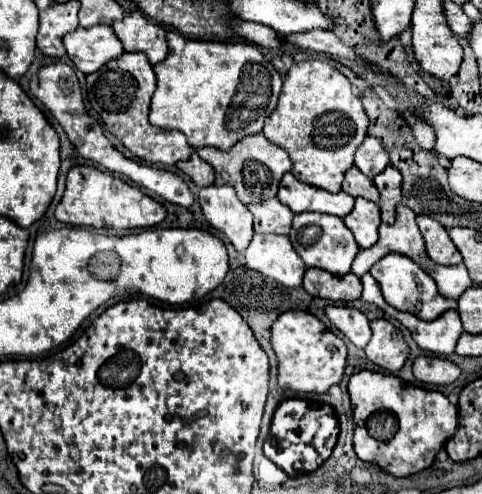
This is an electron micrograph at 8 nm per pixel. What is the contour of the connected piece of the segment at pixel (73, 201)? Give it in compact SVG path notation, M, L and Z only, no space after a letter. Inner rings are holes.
M77 165L71 167L67 175L67 189L55 209L55 217L61 223L79 225L79 227L95 227L99 231L119 233L125 229L151 227L165 219L165 207L141 193L141 189L127 185L125 181L99 171L97 167Z

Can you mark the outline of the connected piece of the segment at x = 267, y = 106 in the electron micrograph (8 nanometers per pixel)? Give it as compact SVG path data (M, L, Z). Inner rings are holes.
M173 31L167 33L167 43L169 43L169 55L153 67L157 75L157 91L153 93L151 99L151 113L149 113L151 125L161 129L177 129L185 133L193 149L215 147L221 151L229 151L239 139L251 133L261 133L265 115L277 107L283 79L275 71L273 63L269 63L263 57L257 45L247 41L229 43L217 39L193 39Z

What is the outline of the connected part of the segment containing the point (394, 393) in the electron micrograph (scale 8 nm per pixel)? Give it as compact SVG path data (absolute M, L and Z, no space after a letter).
M375 371L353 373L349 395L355 421L355 453L361 461L379 465L393 477L409 477L427 469L447 439L457 429L457 407L431 389L415 387L395 375Z

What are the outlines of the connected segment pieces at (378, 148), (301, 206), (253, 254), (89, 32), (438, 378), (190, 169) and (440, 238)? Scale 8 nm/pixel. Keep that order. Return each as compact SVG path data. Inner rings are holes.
M365 137L363 145L355 153L355 165L369 179L375 179L389 165L389 153L375 137Z
M291 173L283 175L277 197L293 213L317 211L317 213L329 213L341 219L347 217L347 213L351 213L353 203L355 203L355 199L343 191L327 193L325 189L319 189L319 187L313 187L309 183L295 179Z
M253 235L245 251L247 267L285 285L301 287L305 265L285 235Z
M99 25L95 29L75 29L67 37L63 37L65 49L73 65L85 75L95 73L107 61L123 55L121 41L115 37L113 29L107 25Z
M423 355L413 361L413 375L421 383L431 383L431 385L449 385L457 381L461 369L451 363L449 359L443 357L433 357L433 355Z
M193 153L187 161L177 163L177 167L179 167L183 173L187 173L187 175L195 181L197 187L209 187L209 185L215 181L215 171L213 171L213 167L211 167L207 161L203 161L197 153Z
M417 215L417 225L425 239L427 255L439 265L459 265L461 253L455 249L447 229L427 215Z

